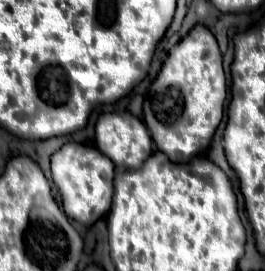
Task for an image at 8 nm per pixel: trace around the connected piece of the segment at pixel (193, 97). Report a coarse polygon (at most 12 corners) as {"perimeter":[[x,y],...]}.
{"perimeter":[[208,28],[168,54],[144,122],[170,162],[204,154],[226,76]]}

